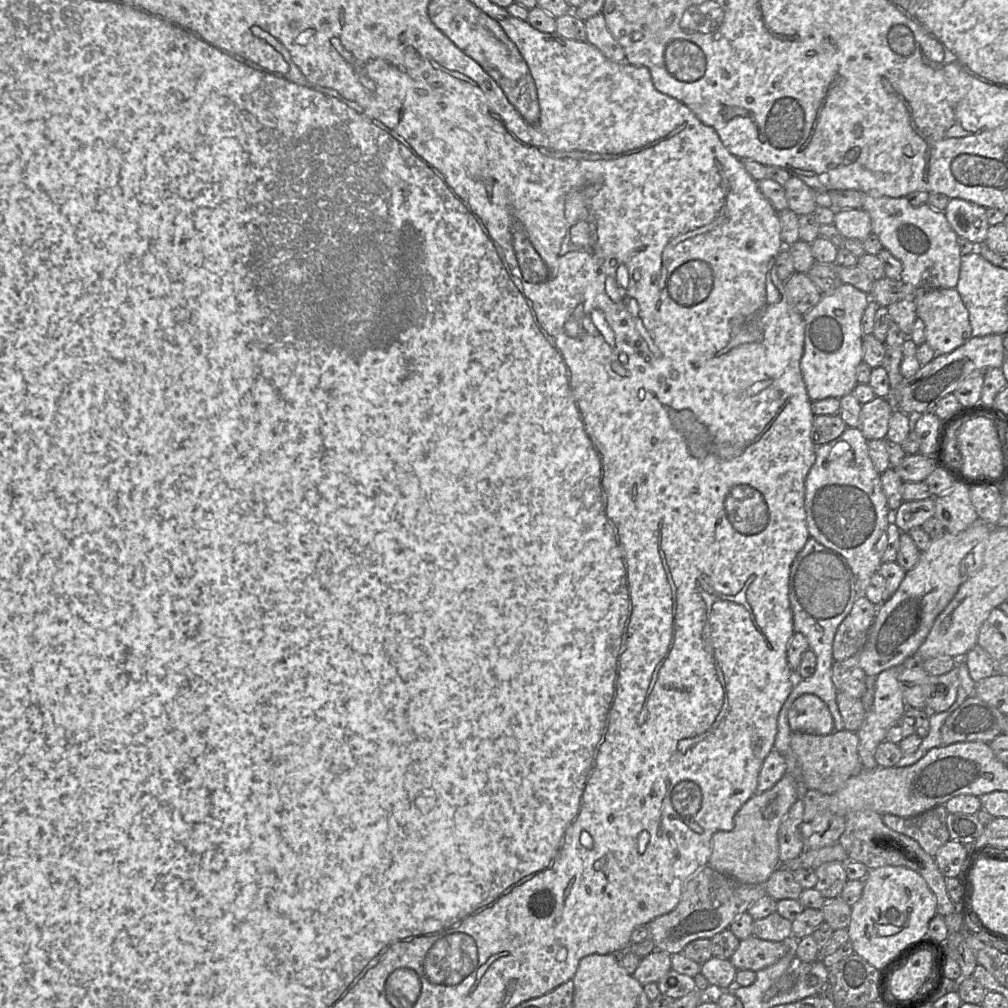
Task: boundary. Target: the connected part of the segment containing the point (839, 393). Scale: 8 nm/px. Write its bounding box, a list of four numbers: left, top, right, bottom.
[800,283,870,401]

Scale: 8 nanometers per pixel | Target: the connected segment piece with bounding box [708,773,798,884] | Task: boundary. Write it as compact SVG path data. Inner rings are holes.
M785 773L769 790L753 795L734 816L732 831L712 836L709 866L745 884L765 884L780 866L778 831L791 806L798 799L793 778Z

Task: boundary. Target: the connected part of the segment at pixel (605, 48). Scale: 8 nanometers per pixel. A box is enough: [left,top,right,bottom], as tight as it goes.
[584,12,625,62]

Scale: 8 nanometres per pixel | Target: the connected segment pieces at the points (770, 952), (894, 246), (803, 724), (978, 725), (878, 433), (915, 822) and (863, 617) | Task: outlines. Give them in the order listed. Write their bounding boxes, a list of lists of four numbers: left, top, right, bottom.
[[730,935,789,972],[862,195,962,291],[788,694,834,735],[941,694,1005,745],[859,396,893,440],[881,805,950,857],[832,594,877,661]]

